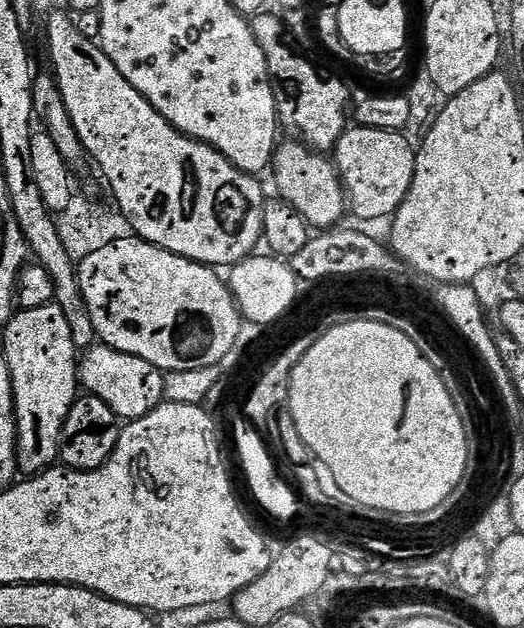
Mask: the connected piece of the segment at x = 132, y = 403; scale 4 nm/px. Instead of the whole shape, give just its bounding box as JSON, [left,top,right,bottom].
[80,343,166,423]

